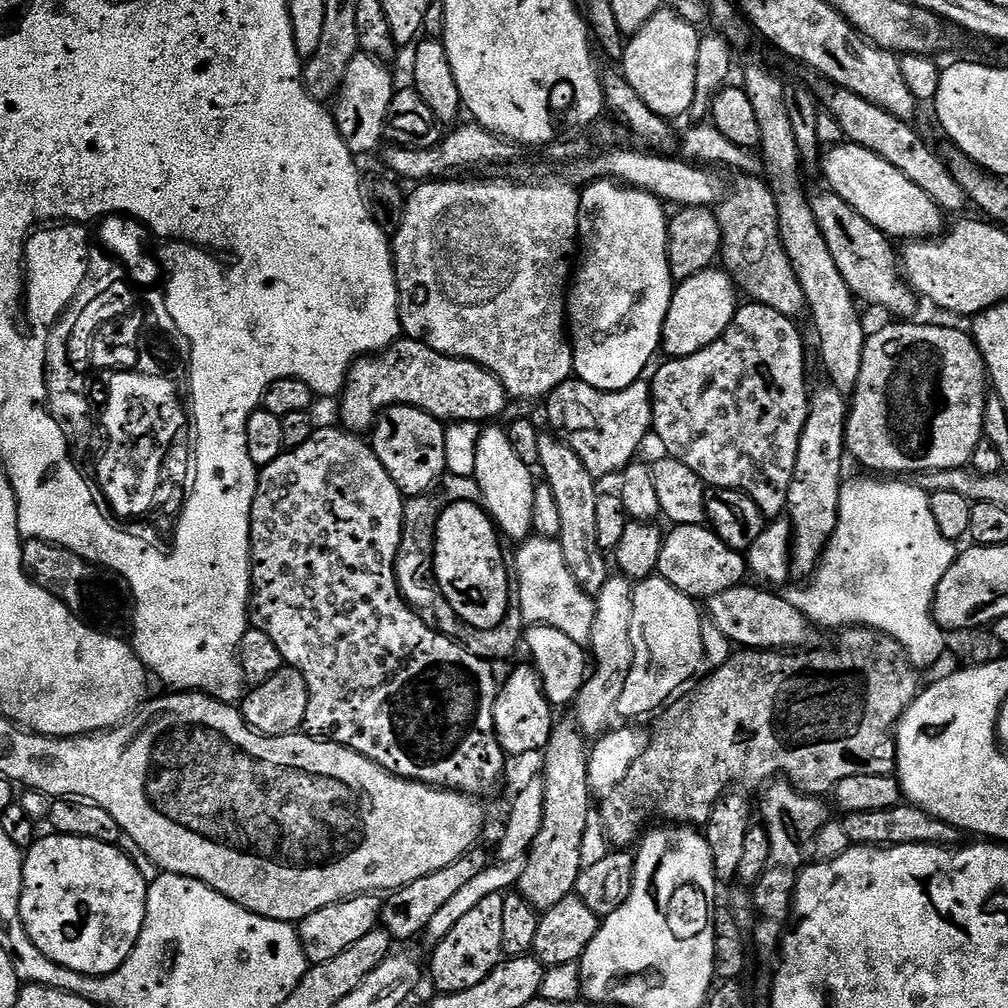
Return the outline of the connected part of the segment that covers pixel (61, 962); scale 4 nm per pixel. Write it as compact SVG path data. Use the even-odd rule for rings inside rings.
M41 835L27 849L24 858L24 881L20 895L22 926L46 954L58 966L80 972L86 978L109 976L134 950L142 934L148 901L148 883L138 872L138 866L117 845L98 842L94 838L77 836Z

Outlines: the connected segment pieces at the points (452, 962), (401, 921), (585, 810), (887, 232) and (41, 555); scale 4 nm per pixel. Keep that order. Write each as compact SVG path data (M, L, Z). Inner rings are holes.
M490 894L490 898L482 898L466 918L461 918L458 926L446 934L435 945L432 952L432 984L437 993L461 992L470 990L470 986L478 986L496 969L502 959L502 902L501 894Z
M477 846L468 855L450 862L450 866L442 866L442 870L434 870L434 874L426 874L426 878L418 878L410 882L399 890L393 891L391 895L383 901L380 909L380 924L384 931L392 935L393 941L412 940L416 935L423 933L427 929L430 918L470 882L470 878L475 878L477 874L482 874L482 870L490 867L488 856L482 850L483 847Z
M568 718L568 720L562 721L561 724L560 721L553 723L548 744L542 753L542 759L544 759L544 773L542 773L544 781L542 830L538 830L538 838L534 838L532 847L526 853L522 878L518 885L519 895L524 896L526 902L533 904L537 912L541 914L554 906L558 906L558 902L562 902L562 898L575 893L576 883L580 877L580 869L585 863L582 854L583 836L586 834L587 820L594 812L594 797L590 786L590 778L588 777L589 751L589 743L586 741L584 733L576 727L575 719Z
M841 142L829 147L822 156L823 172L828 179L827 187L838 193L850 206L854 206L854 210L858 210L866 222L889 238L911 242L939 236L945 231L946 213L934 202L934 198L930 198L926 190L914 186L906 174L894 170L886 158L858 144Z
M24 540L22 562L24 573L39 588L46 590L58 602L62 602L78 619L87 621L94 628L101 630L120 630L129 623L134 611L128 584L116 573L101 570L95 564L89 564L78 554L44 540Z

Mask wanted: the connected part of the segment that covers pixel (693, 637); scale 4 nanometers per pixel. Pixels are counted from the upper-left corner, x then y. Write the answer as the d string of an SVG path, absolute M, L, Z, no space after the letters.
M649 578L639 581L634 587L634 614L630 618L630 638L632 645L632 661L623 677L620 692L616 698L615 715L620 716L648 716L655 708L660 708L696 671L700 664L705 663L703 646L702 608L691 596L682 594L670 582L659 578Z

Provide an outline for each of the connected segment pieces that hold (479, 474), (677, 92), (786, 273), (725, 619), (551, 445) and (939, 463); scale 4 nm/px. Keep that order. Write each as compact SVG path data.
M488 426L481 431L478 442L475 480L484 495L483 507L492 517L497 529L505 537L523 542L533 535L534 494L537 481L532 480L533 469L510 446L507 431L500 426Z
M665 6L660 12L630 37L624 45L622 71L624 77L634 86L638 98L654 110L654 114L665 118L687 117L696 99L698 78L698 46L701 33L697 25L686 22L671 7Z
M740 174L735 177L736 185L731 185L725 199L718 205L718 215L722 226L722 264L729 276L736 281L739 291L748 295L749 301L770 306L770 310L778 310L778 314L800 318L805 315L806 305L802 286L791 265L790 258L783 248L780 237L778 206L775 204L775 195L760 176Z
M741 582L735 588L722 590L722 594L709 596L706 601L706 616L710 624L716 627L733 645L744 650L800 650L805 647L808 635L814 631L813 625L783 595L775 596L775 591L764 586L751 588L748 582Z
M542 434L538 438L539 471L544 471L543 479L554 490L554 498L558 501L558 514L562 518L562 530L559 534L562 554L566 554L566 564L570 566L570 574L578 582L583 592L596 597L606 586L610 569L605 553L598 546L598 498L600 492L596 484L597 477L586 470L582 458L574 454L574 450L555 434Z
M892 322L885 328L869 335L865 342L862 354L861 374L855 391L850 396L848 410L848 423L844 425L844 442L847 451L864 468L873 468L876 474L904 474L900 472L937 472L951 468L963 468L969 463L974 454L975 447L980 439L984 438L984 411L990 395L990 381L984 366L984 359L980 348L967 331L959 332L956 328L943 328L940 324L912 324L916 322Z

